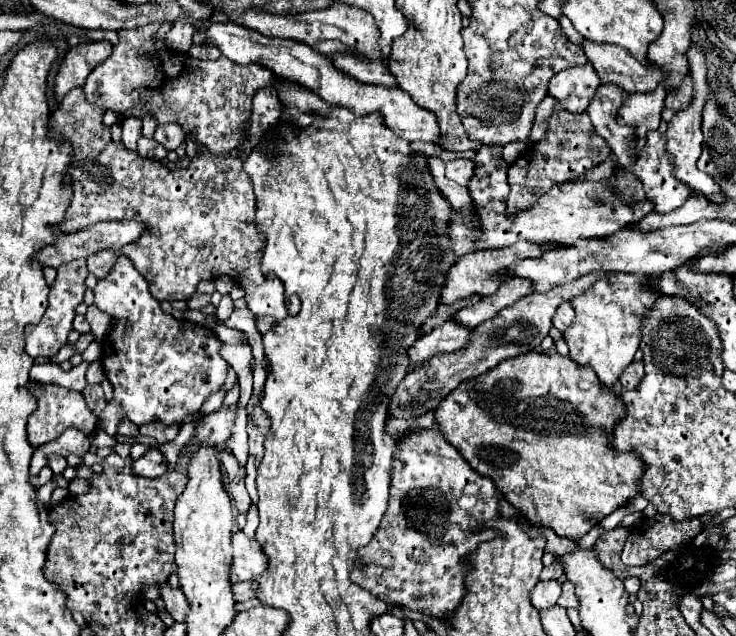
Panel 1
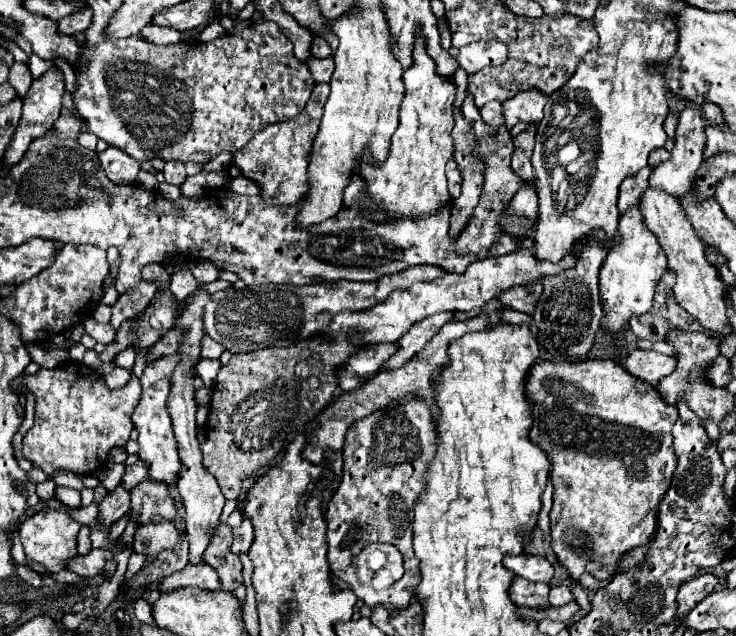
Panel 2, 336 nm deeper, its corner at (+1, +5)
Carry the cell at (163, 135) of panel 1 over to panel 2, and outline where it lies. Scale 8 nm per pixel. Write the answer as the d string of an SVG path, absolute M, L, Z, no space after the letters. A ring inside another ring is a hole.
M176 160L166 162L166 166L164 166L164 178L166 178L166 182L168 182L168 184L182 186L182 184L184 184L184 180L186 180L184 164L182 164L182 162L176 162Z

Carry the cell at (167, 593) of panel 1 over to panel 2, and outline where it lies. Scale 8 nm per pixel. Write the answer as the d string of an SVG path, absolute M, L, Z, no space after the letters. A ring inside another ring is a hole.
M92 548L88 554L84 556L74 556L72 560L66 562L66 570L76 572L78 576L96 576L104 570L108 562L108 552L104 552L102 548Z

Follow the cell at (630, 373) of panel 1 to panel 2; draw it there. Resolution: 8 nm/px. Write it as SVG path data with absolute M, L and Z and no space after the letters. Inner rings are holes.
M632 350L626 358L626 368L632 376L648 382L658 384L676 368L676 360L654 350Z

